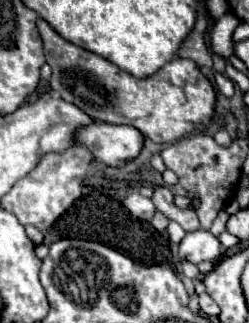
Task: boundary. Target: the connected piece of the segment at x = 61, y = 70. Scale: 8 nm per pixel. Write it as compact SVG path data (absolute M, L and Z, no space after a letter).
M38 18L38 30L44 42L46 62L52 66L52 90L56 90L64 100L82 108L90 118L134 126L146 138L158 144L180 140L194 130L202 132L210 124L214 112L214 90L192 60L174 58L154 76L136 78L122 72L102 56L70 44L42 18Z

